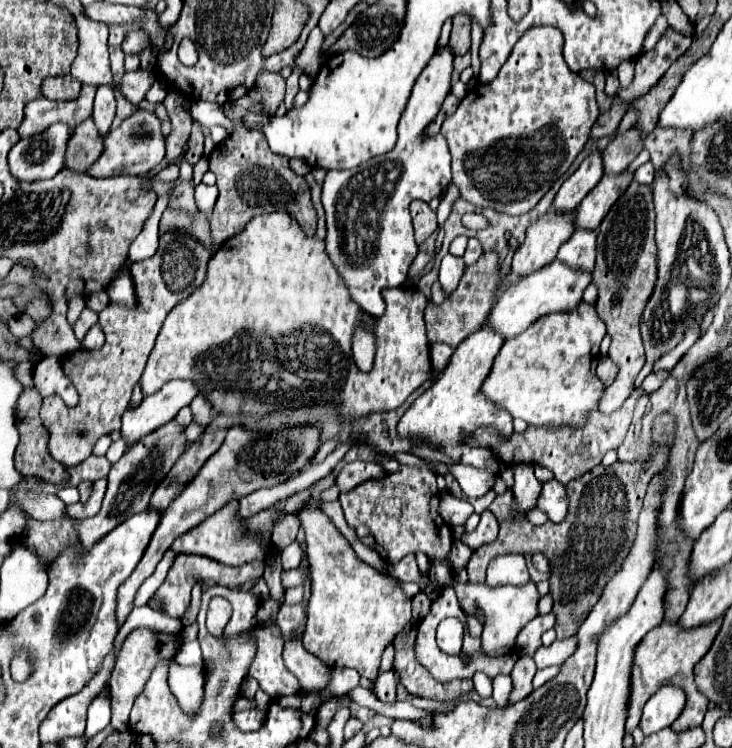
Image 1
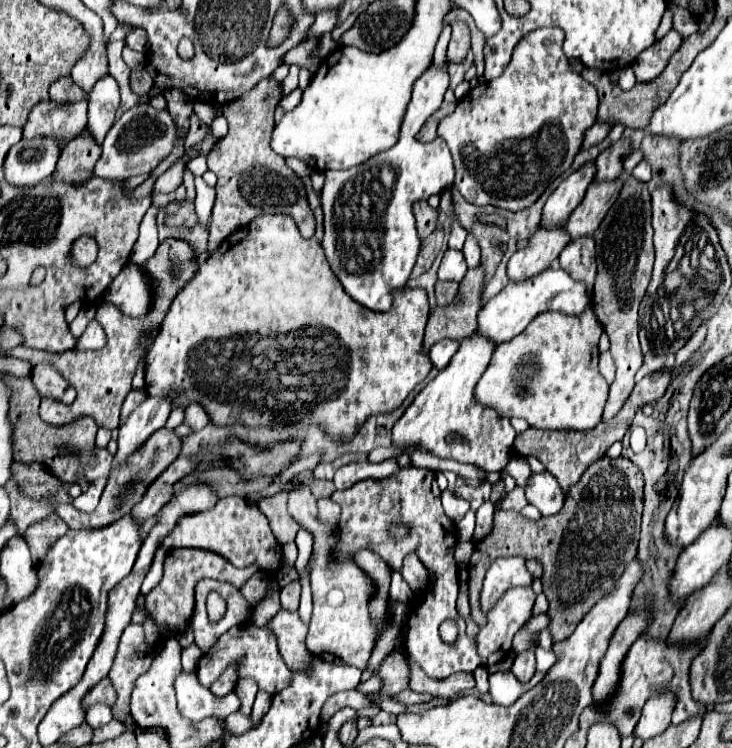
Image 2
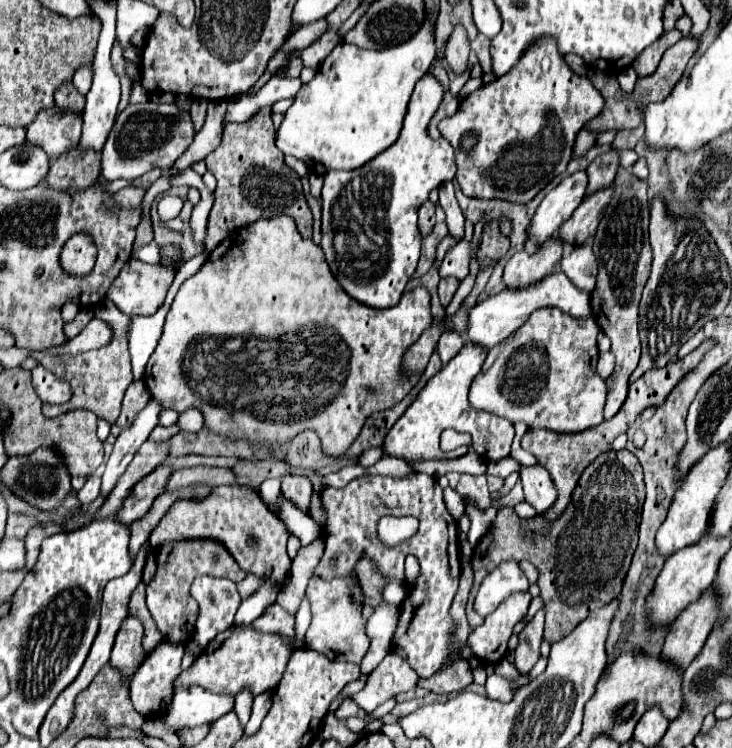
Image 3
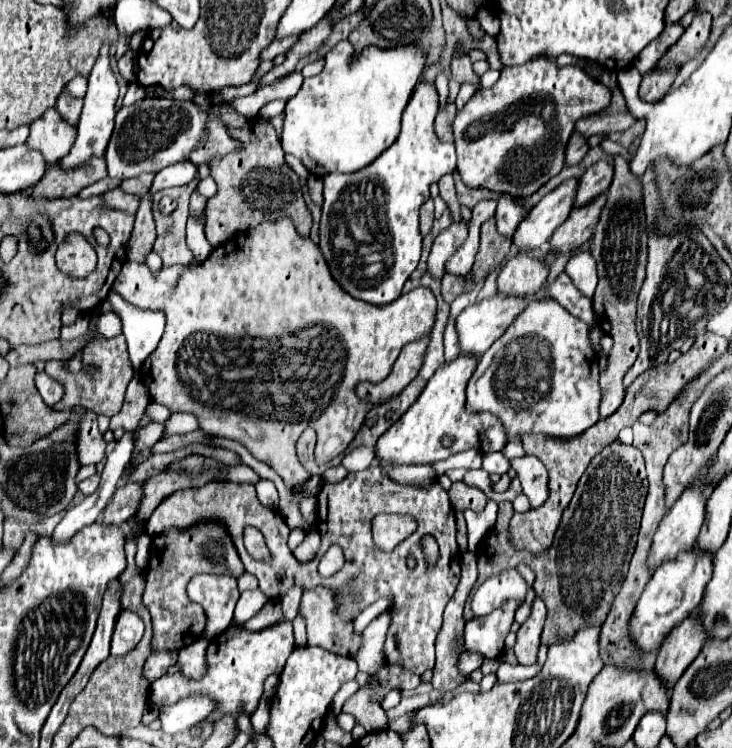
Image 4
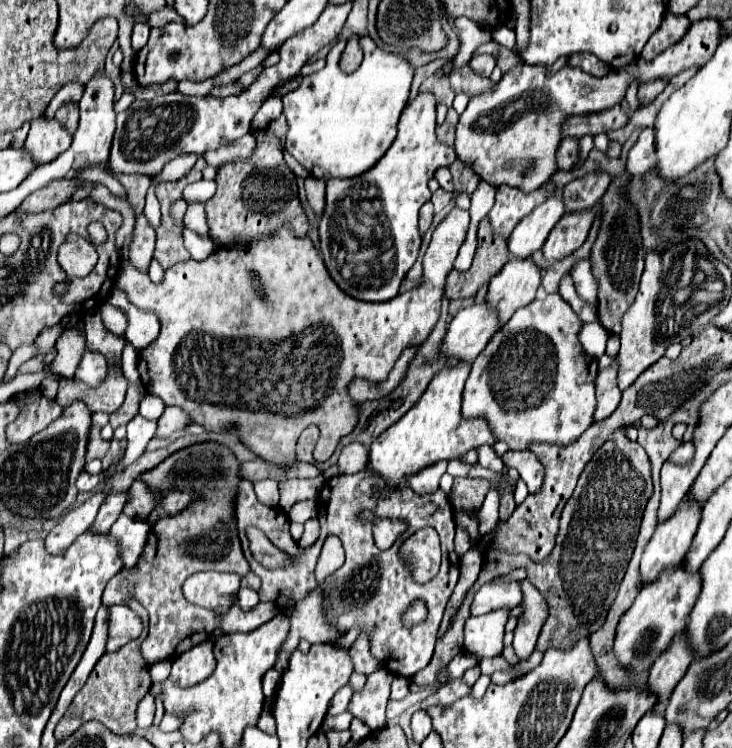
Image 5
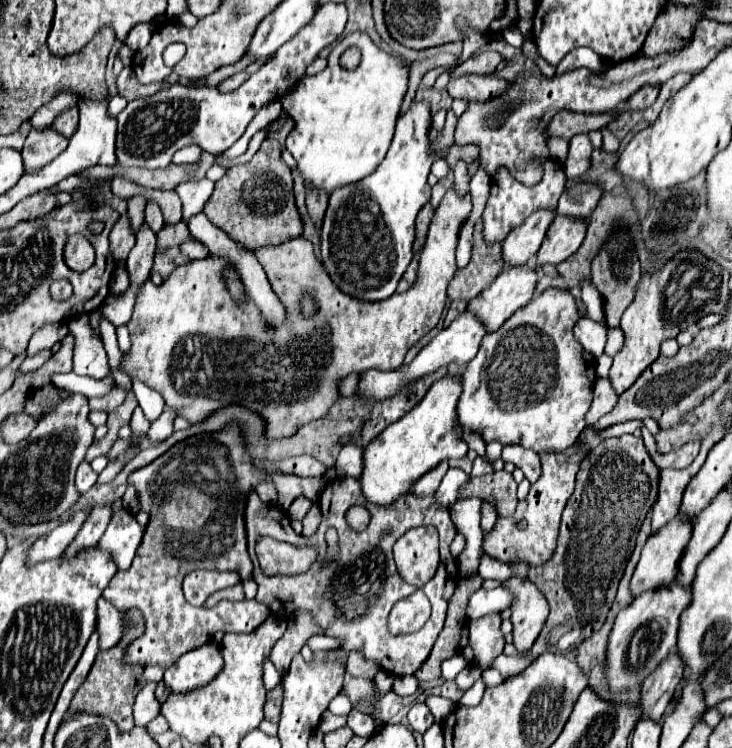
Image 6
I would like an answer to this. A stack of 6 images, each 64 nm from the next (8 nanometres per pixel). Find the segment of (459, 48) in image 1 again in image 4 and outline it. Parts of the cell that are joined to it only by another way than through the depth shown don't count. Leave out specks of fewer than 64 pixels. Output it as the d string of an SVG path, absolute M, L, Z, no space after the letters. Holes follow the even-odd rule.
M460 54L452 60L452 78L458 84L474 84L476 88L480 88L480 76L476 76L476 72L472 70L468 54Z

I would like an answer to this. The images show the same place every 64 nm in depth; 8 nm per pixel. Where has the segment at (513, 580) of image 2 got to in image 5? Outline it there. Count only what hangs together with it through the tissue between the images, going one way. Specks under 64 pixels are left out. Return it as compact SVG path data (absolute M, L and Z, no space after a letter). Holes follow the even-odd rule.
M518 582L508 584L484 584L476 594L470 606L472 616L482 616L500 608L514 608L520 604L520 586Z

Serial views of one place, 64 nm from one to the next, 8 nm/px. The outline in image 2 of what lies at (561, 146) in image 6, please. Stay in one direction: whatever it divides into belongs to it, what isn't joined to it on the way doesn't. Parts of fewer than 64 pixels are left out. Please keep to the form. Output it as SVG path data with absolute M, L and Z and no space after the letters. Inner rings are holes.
M594 124L592 128L588 128L588 130L586 130L586 134L584 134L582 150L588 150L590 146L600 144L600 142L606 138L606 134L608 134L608 130L610 130L610 128L612 128L610 124Z

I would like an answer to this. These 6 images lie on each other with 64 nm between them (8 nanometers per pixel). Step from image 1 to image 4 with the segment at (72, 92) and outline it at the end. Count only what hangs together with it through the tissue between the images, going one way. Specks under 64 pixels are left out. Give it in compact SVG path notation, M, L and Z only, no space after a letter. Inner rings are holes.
M62 92L58 102L56 102L56 110L62 116L62 120L66 120L70 126L78 124L80 118L80 108L82 108L82 100L76 100L74 96L68 96L68 92Z

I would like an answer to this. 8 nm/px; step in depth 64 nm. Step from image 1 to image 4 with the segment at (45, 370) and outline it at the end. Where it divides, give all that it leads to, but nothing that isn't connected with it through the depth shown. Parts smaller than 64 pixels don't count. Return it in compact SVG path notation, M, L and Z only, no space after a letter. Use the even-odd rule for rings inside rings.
M46 372L36 374L36 388L40 390L44 402L50 404L50 406L54 406L62 398L62 392L64 392L62 386L56 380L52 380Z

